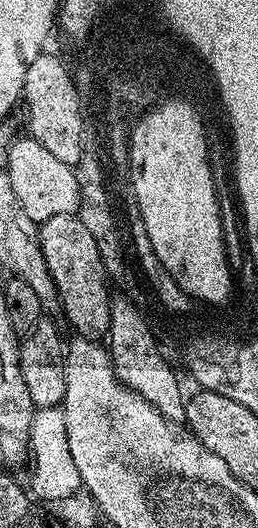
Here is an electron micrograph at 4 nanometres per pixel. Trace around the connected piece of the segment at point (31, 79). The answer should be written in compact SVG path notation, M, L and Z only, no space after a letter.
M50 50L43 51L26 66L26 77L22 87L21 103L26 103L26 124L30 127L29 135L44 150L48 150L60 162L75 166L80 162L81 140L84 137L84 104L80 99L75 77L71 69Z

